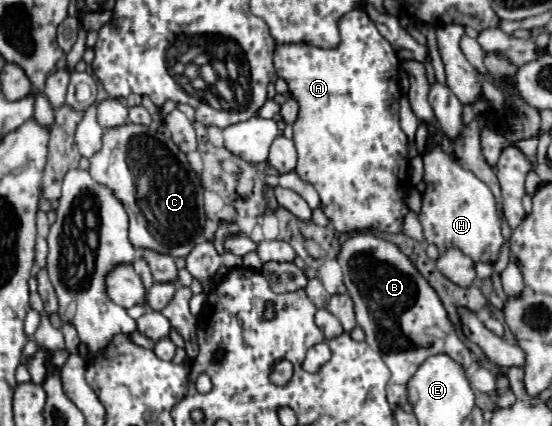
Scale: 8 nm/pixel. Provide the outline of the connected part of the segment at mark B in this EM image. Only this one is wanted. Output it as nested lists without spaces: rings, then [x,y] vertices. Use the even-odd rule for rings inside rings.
[[[356,233],[340,245],[338,263],[344,271],[348,295],[354,301],[356,321],[366,333],[366,343],[380,353],[392,373],[388,381],[388,403],[392,407],[402,407],[408,401],[408,381],[420,363],[432,355],[448,355],[464,369],[470,369],[472,351],[460,341],[440,297],[394,243],[372,233]]]

